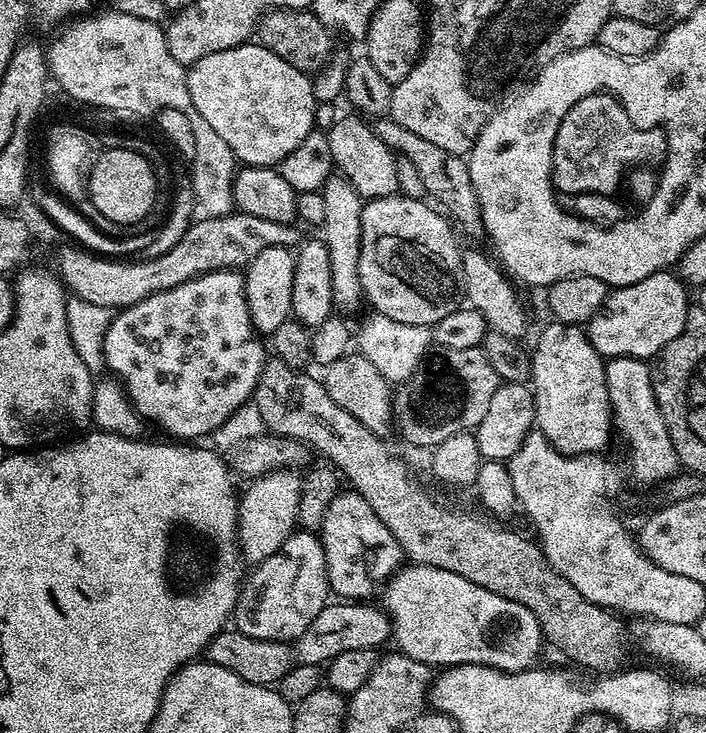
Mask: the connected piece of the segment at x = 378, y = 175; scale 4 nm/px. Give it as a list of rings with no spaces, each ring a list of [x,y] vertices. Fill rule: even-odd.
[[[341,115],[326,132],[335,171],[345,176],[350,186],[354,186],[354,190],[364,197],[365,201],[393,195],[397,191],[398,182],[396,153],[388,149],[386,142],[382,142],[378,134],[374,134],[371,123],[365,122],[359,115],[351,115],[344,117]]]

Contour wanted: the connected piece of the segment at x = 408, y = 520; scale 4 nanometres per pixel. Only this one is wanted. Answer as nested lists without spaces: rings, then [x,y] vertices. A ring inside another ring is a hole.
[[[275,358],[265,359],[264,369],[256,383],[254,403],[258,414],[262,414],[265,429],[274,436],[286,436],[297,440],[310,450],[322,452],[327,463],[342,473],[343,479],[350,483],[351,491],[366,498],[370,502],[370,510],[378,514],[382,526],[394,534],[405,557],[413,564],[434,566],[438,570],[450,570],[450,574],[462,574],[470,582],[490,590],[494,594],[502,594],[502,598],[510,598],[522,606],[526,606],[540,620],[540,630],[547,643],[553,644],[562,655],[592,672],[612,672],[615,668],[625,667],[624,659],[628,656],[628,632],[620,625],[615,611],[603,608],[600,604],[590,602],[562,574],[558,574],[550,566],[544,556],[544,549],[535,539],[527,540],[520,532],[511,532],[508,528],[499,528],[491,519],[483,520],[472,512],[463,512],[460,508],[451,508],[440,500],[435,500],[418,481],[412,472],[384,445],[385,441],[375,436],[354,414],[342,410],[334,398],[324,389],[323,383],[316,380],[304,370],[286,366],[286,362]]]

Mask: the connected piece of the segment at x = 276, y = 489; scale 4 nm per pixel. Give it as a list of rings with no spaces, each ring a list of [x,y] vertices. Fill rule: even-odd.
[[[292,470],[267,472],[264,476],[255,477],[245,492],[243,489],[238,500],[240,509],[236,519],[236,535],[240,541],[240,555],[249,565],[255,566],[270,558],[270,554],[274,554],[274,550],[278,550],[297,527],[302,480],[296,475]]]

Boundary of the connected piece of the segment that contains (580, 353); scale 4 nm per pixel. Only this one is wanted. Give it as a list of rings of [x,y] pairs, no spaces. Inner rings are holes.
[[[548,322],[530,355],[530,387],[536,395],[535,427],[566,456],[603,453],[608,439],[614,436],[612,406],[604,377],[606,360],[594,350],[587,331],[579,324]]]

